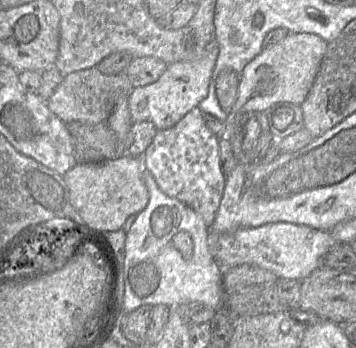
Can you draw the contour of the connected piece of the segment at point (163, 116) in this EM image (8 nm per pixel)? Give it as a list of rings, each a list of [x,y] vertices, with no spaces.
[[[213,40],[207,45],[206,52],[201,58],[168,64],[166,70],[154,83],[133,88],[127,97],[132,122],[150,121],[158,131],[175,126],[207,97],[218,54],[218,44]]]

